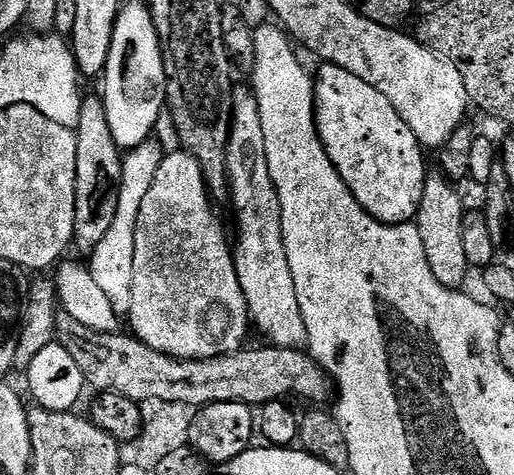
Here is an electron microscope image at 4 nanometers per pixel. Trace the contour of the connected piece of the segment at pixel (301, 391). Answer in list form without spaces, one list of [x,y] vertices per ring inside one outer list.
[[[62,310],[55,313],[55,340],[69,350],[73,362],[81,369],[83,383],[88,389],[95,388],[96,393],[112,392],[124,395],[125,398],[140,402],[147,398],[161,398],[168,402],[185,402],[196,410],[204,408],[207,404],[217,402],[237,402],[238,404],[250,404],[262,406],[274,400],[286,401],[287,396],[300,396],[308,400],[311,406],[323,406],[327,399],[330,401],[336,395],[335,383],[331,381],[331,375],[323,369],[314,358],[306,351],[297,348],[276,348],[274,346],[262,346],[263,348],[244,347],[229,356],[217,358],[205,358],[204,360],[175,360],[172,356],[161,354],[141,341],[134,335],[116,334],[114,332],[98,332],[89,330],[77,318],[69,318],[69,314]]]

